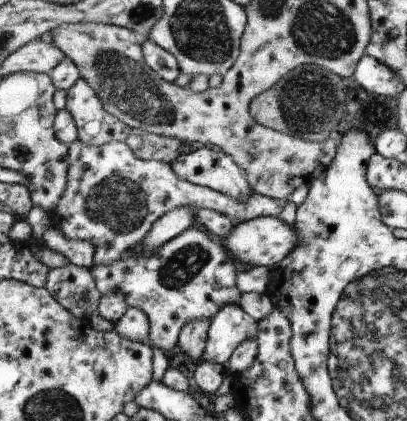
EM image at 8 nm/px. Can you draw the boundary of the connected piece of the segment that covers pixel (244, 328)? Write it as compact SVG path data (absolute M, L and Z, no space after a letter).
M239 304L227 305L222 307L219 314L211 320L210 331L208 334L207 346L204 352L203 360L227 364L238 346L246 340L255 339L258 336L259 323L248 312L243 310Z

